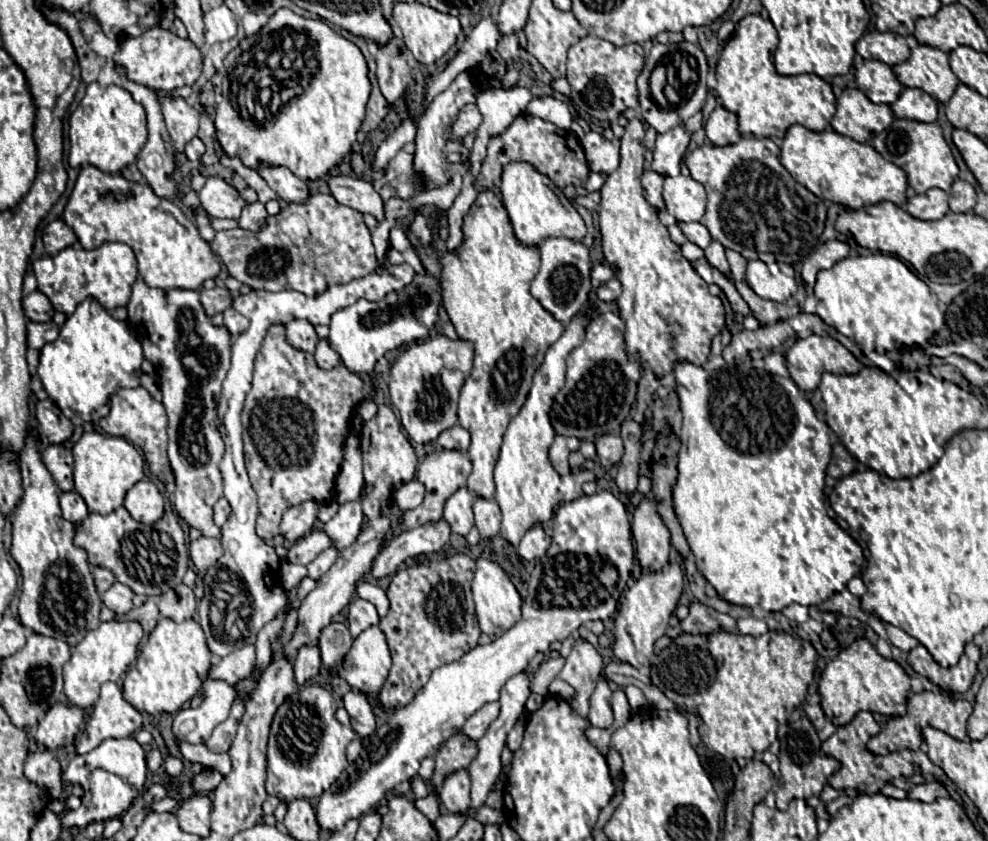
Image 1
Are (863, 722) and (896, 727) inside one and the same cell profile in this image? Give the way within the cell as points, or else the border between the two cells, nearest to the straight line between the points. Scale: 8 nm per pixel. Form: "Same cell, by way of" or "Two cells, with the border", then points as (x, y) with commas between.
Two cells, with the border (881, 728), (881, 731), (871, 737), (866, 743), (868, 751), (877, 756), (886, 756), (888, 753), (893, 752), (903, 753)

